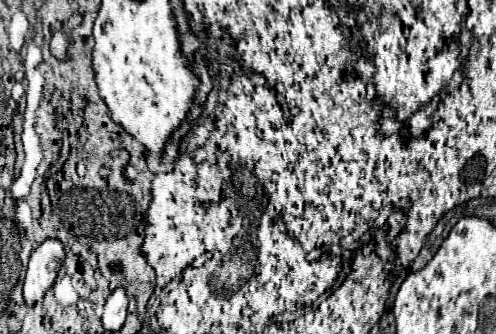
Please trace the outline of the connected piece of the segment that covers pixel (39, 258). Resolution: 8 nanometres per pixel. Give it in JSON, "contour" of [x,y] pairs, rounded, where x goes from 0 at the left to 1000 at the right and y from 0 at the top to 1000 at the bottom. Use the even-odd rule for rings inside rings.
{"contour":[[[91,716],[83,734],[75,734],[63,757],[50,853],[46,853],[46,889],[54,913],[71,913],[87,895],[91,871],[111,847],[111,829],[119,817],[119,799],[131,775],[131,740],[115,716]]]}

